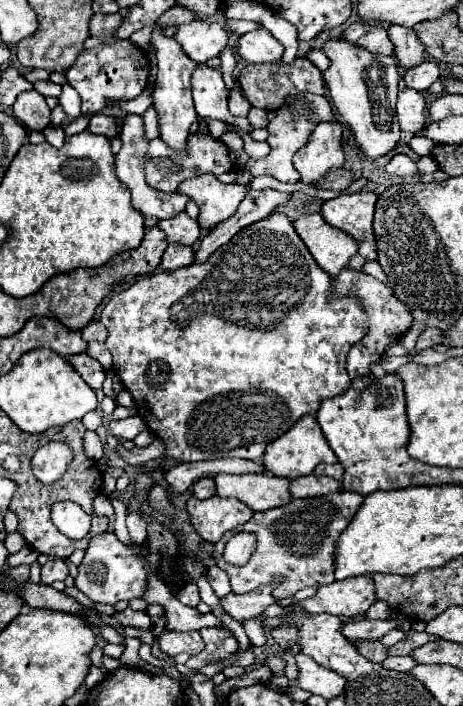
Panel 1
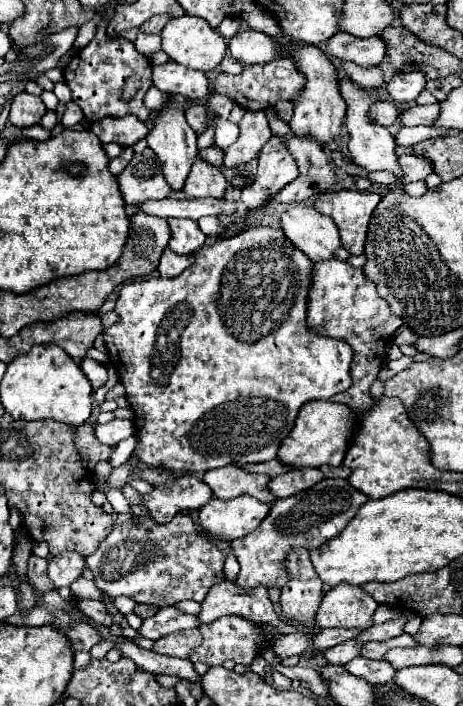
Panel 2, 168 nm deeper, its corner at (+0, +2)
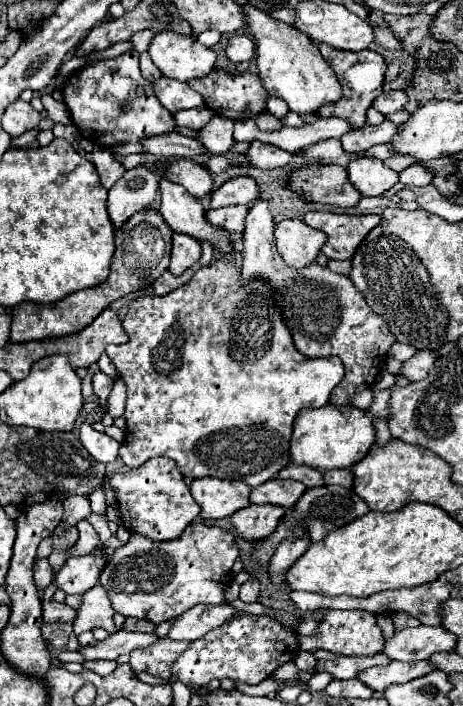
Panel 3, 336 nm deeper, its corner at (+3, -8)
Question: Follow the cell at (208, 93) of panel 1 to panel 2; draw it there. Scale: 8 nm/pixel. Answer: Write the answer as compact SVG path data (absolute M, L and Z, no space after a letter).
M174 61L154 67L154 87L162 93L190 97L190 101L206 101L210 95L210 81L202 71L188 69Z

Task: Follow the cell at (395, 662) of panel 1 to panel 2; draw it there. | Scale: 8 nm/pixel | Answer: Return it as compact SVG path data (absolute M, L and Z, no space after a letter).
M354 657L350 663L344 665L344 669L348 673L352 673L354 677L360 677L364 681L368 681L370 685L382 685L392 681L394 677L394 667L390 667L386 661L372 661L372 659L364 659L364 657Z

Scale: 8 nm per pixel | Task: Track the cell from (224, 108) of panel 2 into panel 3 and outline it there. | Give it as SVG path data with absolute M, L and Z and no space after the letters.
M203 105L203 107L195 107L195 109L173 113L173 119L175 119L177 127L189 127L189 129L199 131L213 119L213 111L209 111L209 107Z

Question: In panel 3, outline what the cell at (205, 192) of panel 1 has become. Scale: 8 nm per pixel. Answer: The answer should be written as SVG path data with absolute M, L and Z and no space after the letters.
M191 159L165 163L165 175L171 181L181 183L197 199L213 193L213 179L211 179L209 171Z

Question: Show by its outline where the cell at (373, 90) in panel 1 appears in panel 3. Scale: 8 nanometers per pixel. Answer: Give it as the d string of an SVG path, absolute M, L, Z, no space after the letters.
M355 155L347 167L347 173L349 181L367 197L377 197L399 181L399 175L381 159L365 155Z

